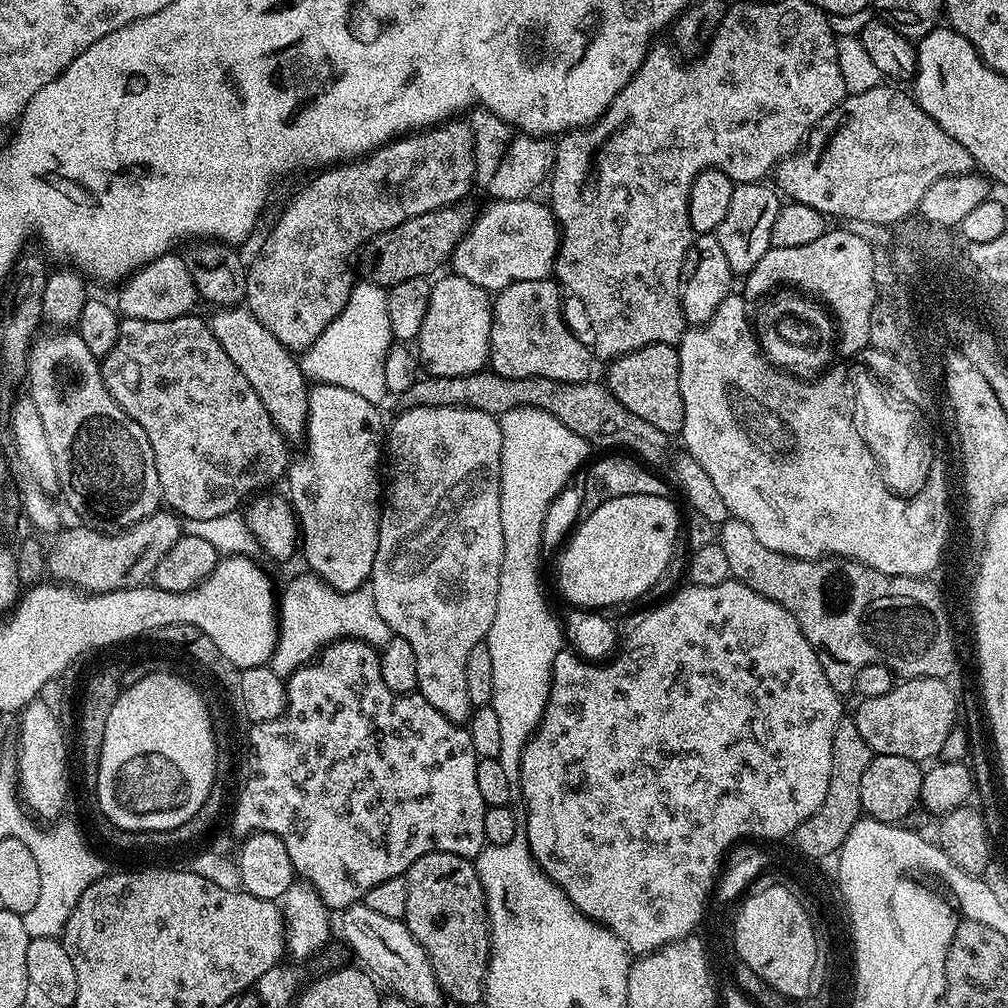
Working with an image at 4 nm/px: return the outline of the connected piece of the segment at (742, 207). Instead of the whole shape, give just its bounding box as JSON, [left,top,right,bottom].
[714,182,781,277]

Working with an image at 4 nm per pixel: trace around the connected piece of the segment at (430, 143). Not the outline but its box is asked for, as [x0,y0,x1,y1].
[243,118,474,350]

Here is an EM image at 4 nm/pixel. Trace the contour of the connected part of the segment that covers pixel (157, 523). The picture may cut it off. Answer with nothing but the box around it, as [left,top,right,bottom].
[47,510,182,594]

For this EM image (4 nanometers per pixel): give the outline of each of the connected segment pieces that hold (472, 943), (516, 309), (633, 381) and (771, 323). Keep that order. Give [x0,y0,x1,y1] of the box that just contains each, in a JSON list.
[[403,852,490,1005],[488,278,590,382],[606,344,684,434],[754,290,834,378]]

